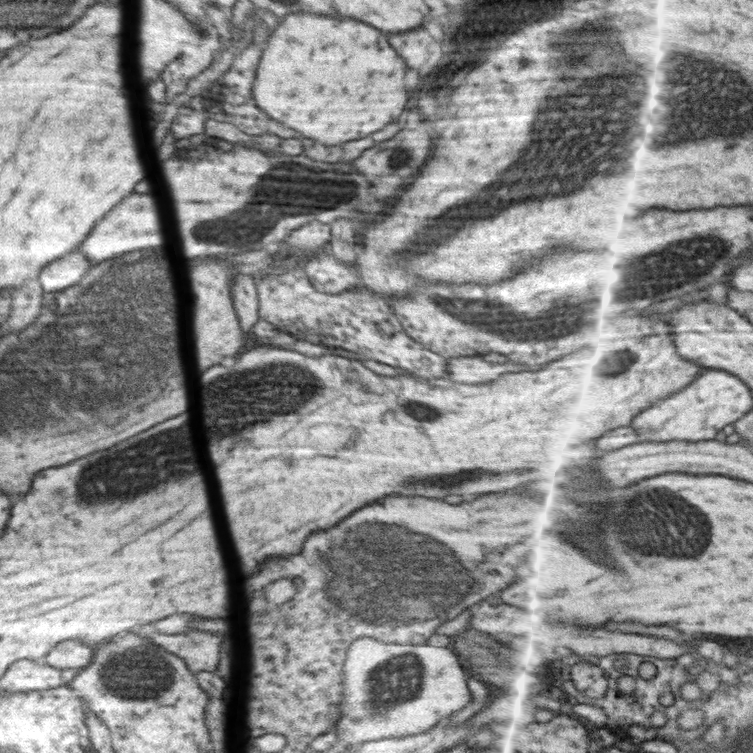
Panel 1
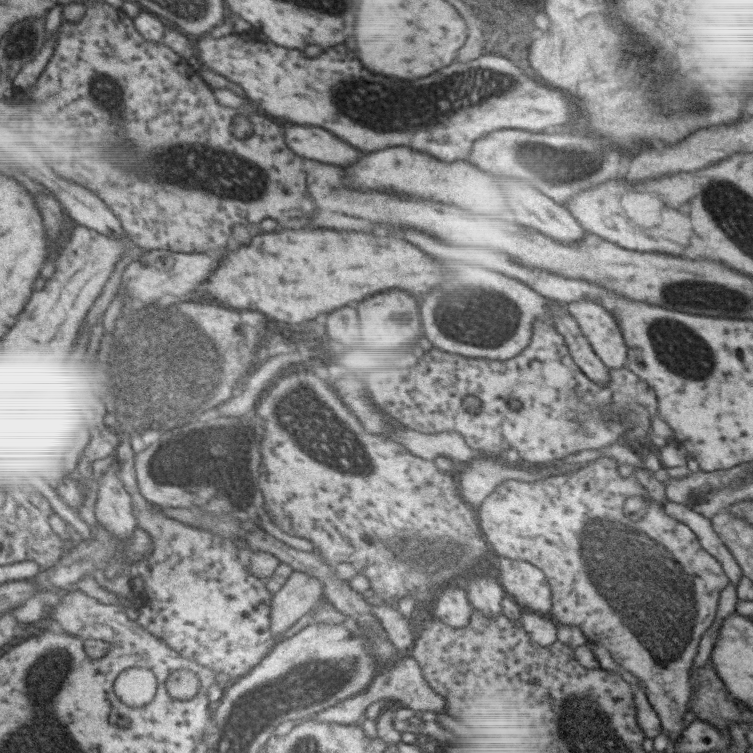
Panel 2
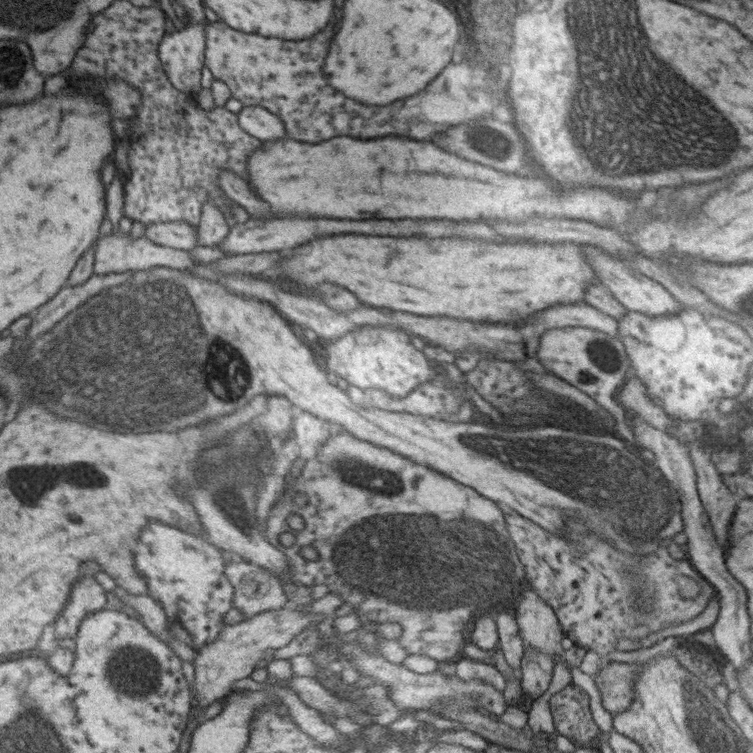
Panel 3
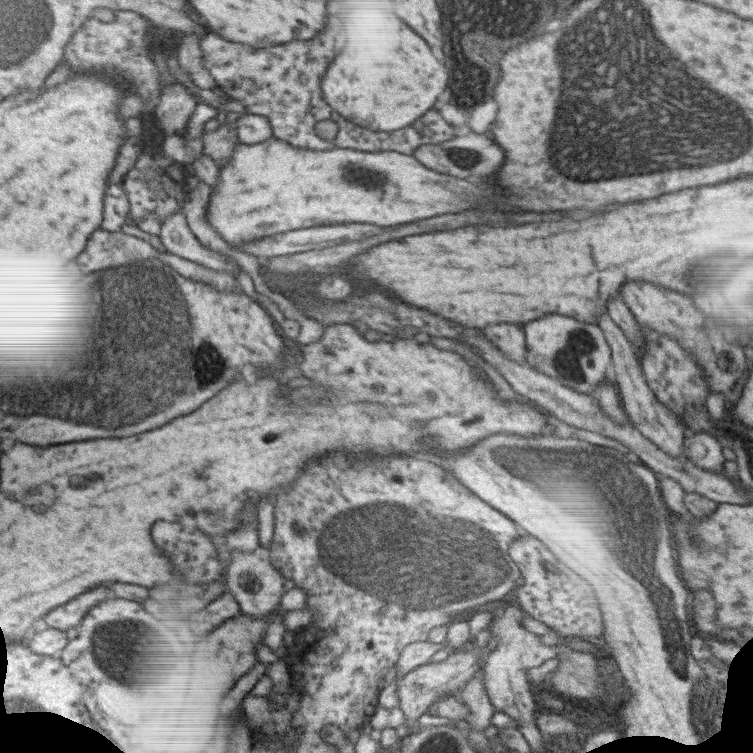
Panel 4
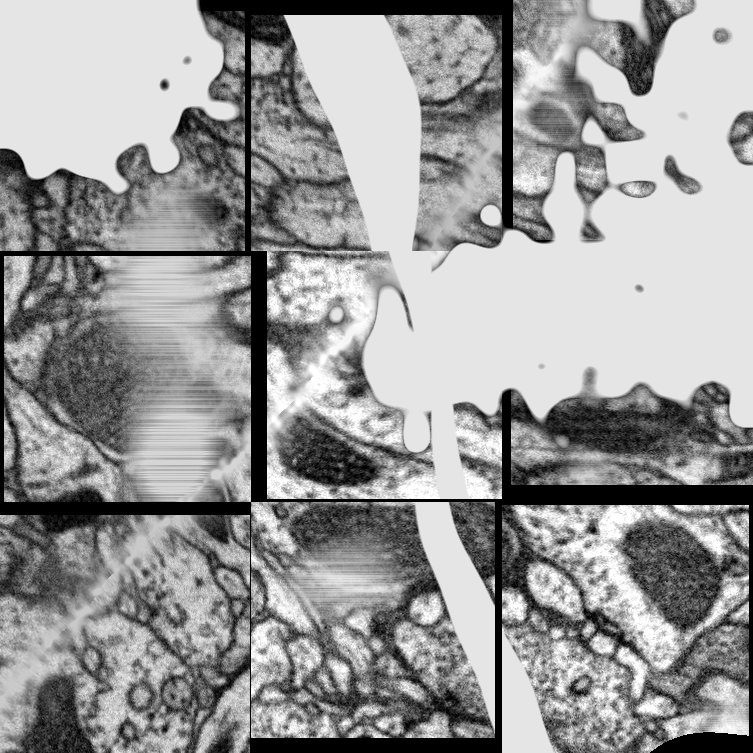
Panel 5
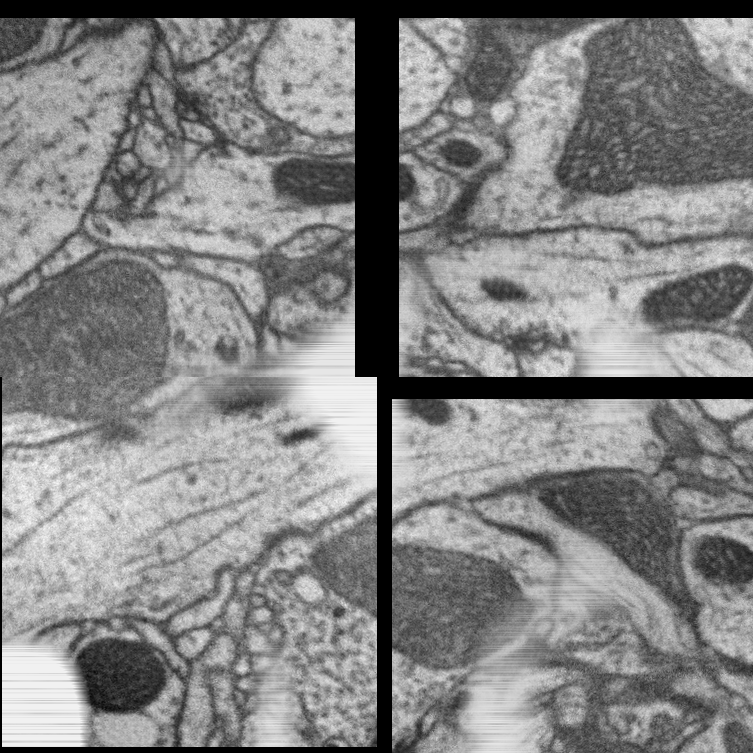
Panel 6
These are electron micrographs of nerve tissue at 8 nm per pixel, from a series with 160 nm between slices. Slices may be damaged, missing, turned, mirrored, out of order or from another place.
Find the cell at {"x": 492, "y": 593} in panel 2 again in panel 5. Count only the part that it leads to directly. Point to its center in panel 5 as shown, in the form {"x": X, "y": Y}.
{"x": 511, "y": 606}

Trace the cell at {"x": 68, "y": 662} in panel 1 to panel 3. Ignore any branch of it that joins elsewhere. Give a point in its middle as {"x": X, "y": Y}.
{"x": 87, "y": 594}

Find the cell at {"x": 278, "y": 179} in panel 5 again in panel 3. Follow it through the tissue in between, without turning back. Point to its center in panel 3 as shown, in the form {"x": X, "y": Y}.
{"x": 261, "y": 124}

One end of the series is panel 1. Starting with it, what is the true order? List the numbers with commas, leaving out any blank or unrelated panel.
1, 6, 4, 3, 5, 2

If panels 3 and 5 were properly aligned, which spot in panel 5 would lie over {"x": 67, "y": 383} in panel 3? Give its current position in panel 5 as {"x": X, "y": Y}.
{"x": 55, "y": 406}

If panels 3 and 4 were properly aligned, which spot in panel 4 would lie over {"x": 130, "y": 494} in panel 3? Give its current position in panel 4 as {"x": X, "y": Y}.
{"x": 139, "y": 492}

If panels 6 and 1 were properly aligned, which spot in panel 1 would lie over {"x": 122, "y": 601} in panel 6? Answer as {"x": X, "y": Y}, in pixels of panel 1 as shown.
{"x": 150, "y": 603}

